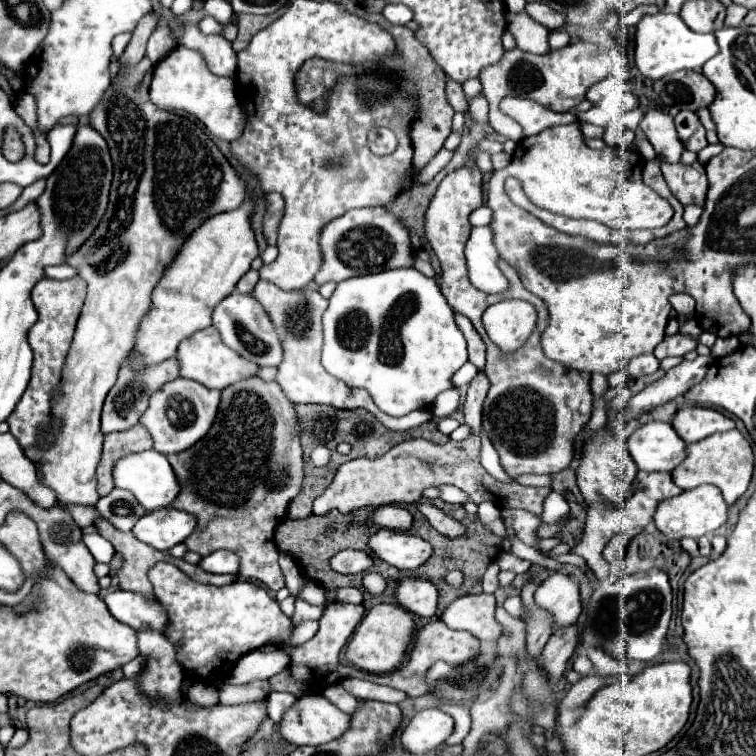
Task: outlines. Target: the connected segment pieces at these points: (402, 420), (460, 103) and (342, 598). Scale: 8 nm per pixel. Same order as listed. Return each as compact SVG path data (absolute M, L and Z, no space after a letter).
M260 280L254 288L254 298L272 314L272 322L276 322L276 330L280 330L280 340L284 342L284 362L278 366L278 376L276 382L282 386L286 392L288 400L294 404L328 404L340 410L354 410L354 408L364 408L372 412L388 430L410 430L416 426L422 426L424 422L432 420L432 412L428 408L414 410L406 416L394 418L384 414L378 406L374 406L370 394L364 388L348 388L344 382L328 374L320 362L320 352L322 352L322 314L328 308L328 300L320 296L320 292L304 288L304 290L294 290L286 292L274 286L272 282Z
M448 80L446 94L448 94L450 106L452 106L456 112L464 112L464 114L468 112L468 98L466 98L466 94L464 94L464 90L462 90L462 84Z
M336 588L336 600L338 602L352 602L352 604L362 604L364 592L360 588Z

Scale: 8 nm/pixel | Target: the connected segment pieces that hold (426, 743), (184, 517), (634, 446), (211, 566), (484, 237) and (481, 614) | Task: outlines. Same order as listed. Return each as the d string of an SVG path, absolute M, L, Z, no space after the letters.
M430 708L418 712L410 720L410 724L402 730L400 742L404 752L408 754L426 754L444 744L452 730L454 730L452 716L444 714L438 708Z
M158 508L142 516L132 532L142 542L156 546L158 550L168 550L176 544L182 544L192 534L194 528L196 528L194 514L174 508Z
M666 422L642 424L628 438L628 448L644 472L672 472L686 458L686 442Z
M218 550L200 560L200 568L212 574L230 574L234 578L240 576L240 558L230 550Z
M488 226L472 228L470 242L466 242L466 263L469 280L479 290L496 294L508 288L498 268L498 252L492 246L492 232Z
M468 594L456 598L442 614L442 620L456 630L468 630L478 640L496 642L502 634L502 626L494 618L496 600L490 594Z

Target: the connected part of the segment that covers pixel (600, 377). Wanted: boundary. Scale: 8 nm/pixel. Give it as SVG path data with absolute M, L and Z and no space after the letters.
M594 374L592 376L592 392L594 398L600 398L608 390L608 378L604 374Z

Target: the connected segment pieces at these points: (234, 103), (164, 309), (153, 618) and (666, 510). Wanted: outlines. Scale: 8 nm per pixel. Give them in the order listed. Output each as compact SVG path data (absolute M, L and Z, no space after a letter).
M178 46L156 64L154 78L150 84L150 98L158 108L184 110L196 116L208 128L213 138L224 138L227 142L232 142L236 136L242 134L244 116L240 110L240 102L236 100L234 78L214 76L206 68L202 54L196 50Z
M246 200L240 208L228 214L208 218L208 222L204 222L188 242L184 242L176 262L168 266L164 278L152 292L152 310L140 322L136 346L128 356L128 362L164 362L176 354L178 344L184 338L212 324L212 310L216 304L234 292L238 280L250 270L252 260L258 256L254 232L250 228L250 212L252 202Z
M114 590L104 596L104 602L116 620L128 624L134 630L152 628L160 634L166 632L168 612L156 598L128 590Z
M704 484L694 490L684 490L680 496L660 502L656 508L656 514L654 514L654 524L668 538L686 538L688 536L688 538L698 540L700 536L710 534L716 528L720 528L722 524L726 524L726 520L728 520L728 504L724 502L722 492L712 484Z

